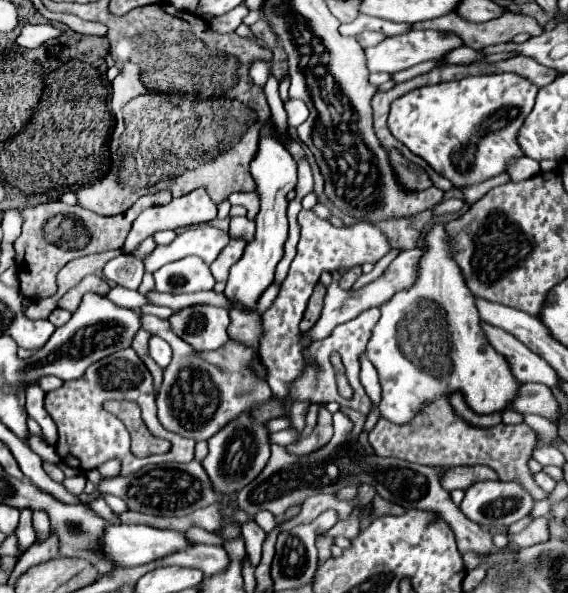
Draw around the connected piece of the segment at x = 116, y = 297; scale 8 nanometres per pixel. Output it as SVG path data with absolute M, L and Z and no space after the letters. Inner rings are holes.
M114 286L108 290L108 294L104 294L108 300L112 300L114 304L122 306L122 308L132 308L132 310L140 310L142 306L150 304L146 296L138 294L136 290L126 290L122 286Z

